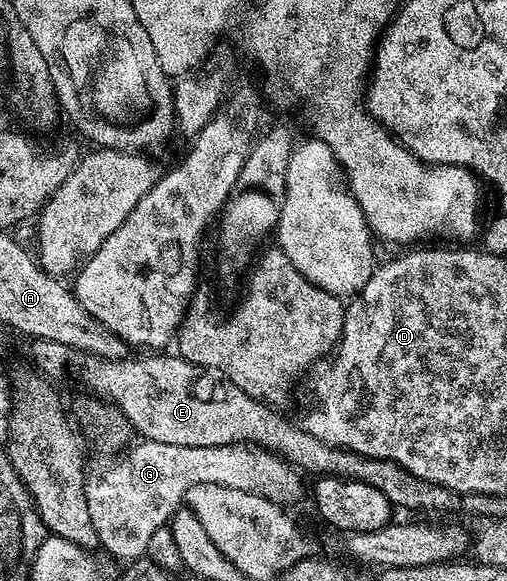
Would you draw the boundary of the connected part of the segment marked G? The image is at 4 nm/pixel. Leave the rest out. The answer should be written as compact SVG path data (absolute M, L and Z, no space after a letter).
M148 440L138 443L138 446L131 447L110 466L101 466L98 470L90 469L85 475L87 512L91 512L91 524L97 533L97 542L106 550L101 549L110 559L122 558L122 563L125 564L146 557L151 535L159 532L159 528L169 525L174 509L182 505L186 492L195 484L223 484L227 488L250 490L252 494L262 494L264 498L278 504L289 504L285 502L293 502L301 494L302 475L284 458L262 448L252 448L247 444L191 448Z

